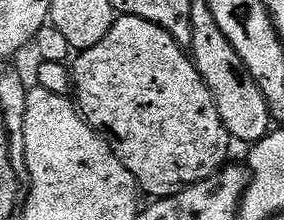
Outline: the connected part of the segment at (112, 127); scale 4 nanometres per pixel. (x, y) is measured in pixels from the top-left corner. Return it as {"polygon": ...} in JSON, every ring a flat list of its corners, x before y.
{"polygon":[[139,16,114,17,111,32,95,48,76,55,71,73,77,109,90,128,106,138,115,156,123,160,142,195,150,194,153,200,169,198,199,180,207,180,230,161,231,139,203,76,199,76,186,47,180,46,159,24]]}

